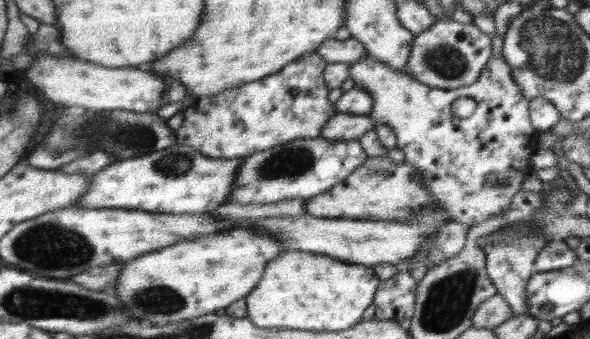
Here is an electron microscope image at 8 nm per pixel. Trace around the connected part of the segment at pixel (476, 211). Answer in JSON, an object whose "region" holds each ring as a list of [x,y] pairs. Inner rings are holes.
{"region":[[[370,53],[350,64],[348,78],[353,78],[354,85],[364,88],[372,96],[374,105],[368,116],[374,120],[374,129],[388,126],[394,130],[396,145],[404,151],[404,162],[414,164],[422,186],[436,198],[439,207],[448,211],[452,222],[471,227],[509,209],[512,198],[527,178],[532,154],[539,149],[539,139],[538,131],[530,121],[530,102],[514,81],[512,66],[508,65],[503,53],[490,56],[472,85],[456,89],[433,88],[420,83],[407,73],[390,69]],[[458,97],[472,97],[477,103],[475,111],[468,118],[458,118],[453,112],[452,104]]]}

